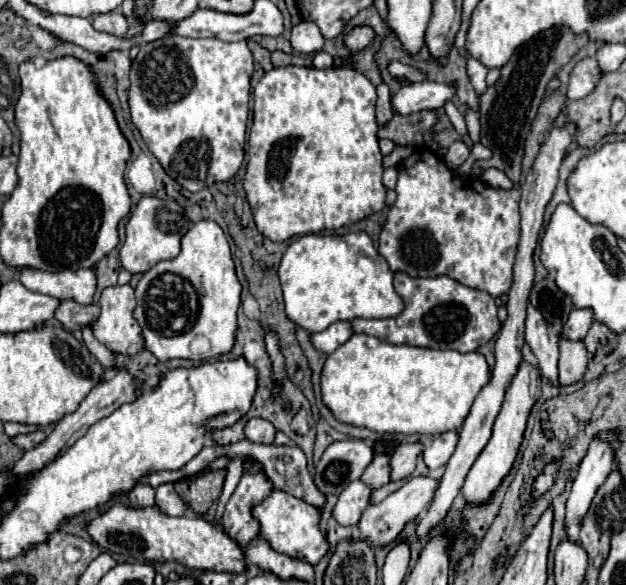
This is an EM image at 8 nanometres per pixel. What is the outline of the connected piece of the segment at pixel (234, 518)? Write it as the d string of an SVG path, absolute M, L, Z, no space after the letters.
M244 460L244 472L242 478L228 500L221 519L224 532L234 538L242 548L246 548L256 536L260 536L260 524L252 516L252 508L258 506L270 492L274 490L272 482L268 476L260 472L250 472L248 470L248 460Z

